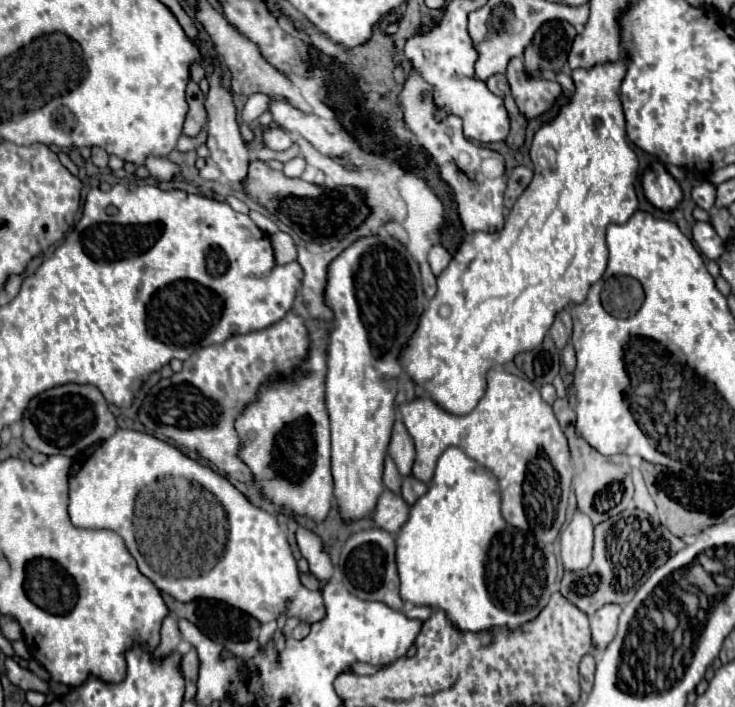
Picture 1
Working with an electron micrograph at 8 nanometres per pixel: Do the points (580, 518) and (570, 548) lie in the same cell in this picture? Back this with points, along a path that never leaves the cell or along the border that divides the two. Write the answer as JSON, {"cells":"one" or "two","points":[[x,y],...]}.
{"cells":"one","points":[[573,542]]}

